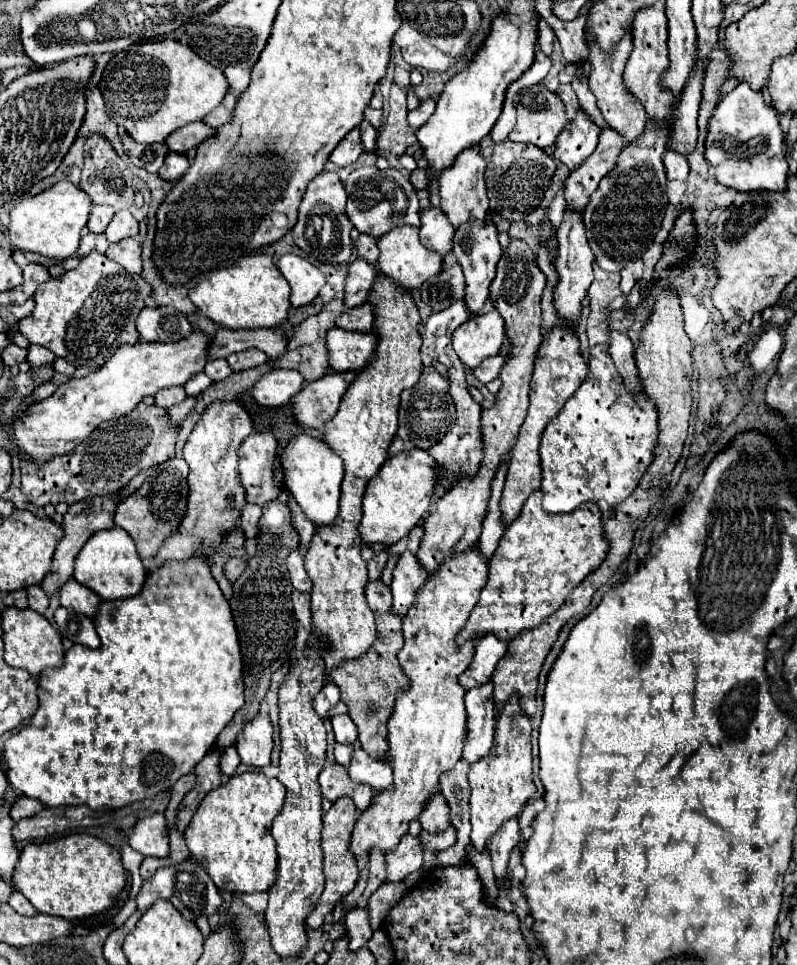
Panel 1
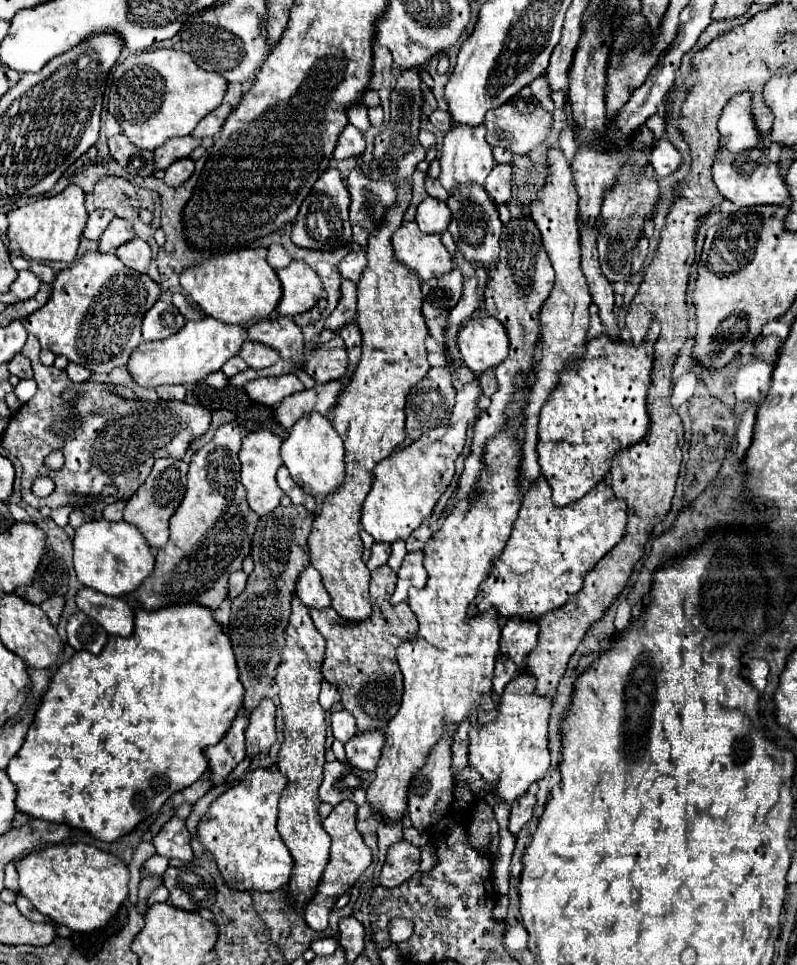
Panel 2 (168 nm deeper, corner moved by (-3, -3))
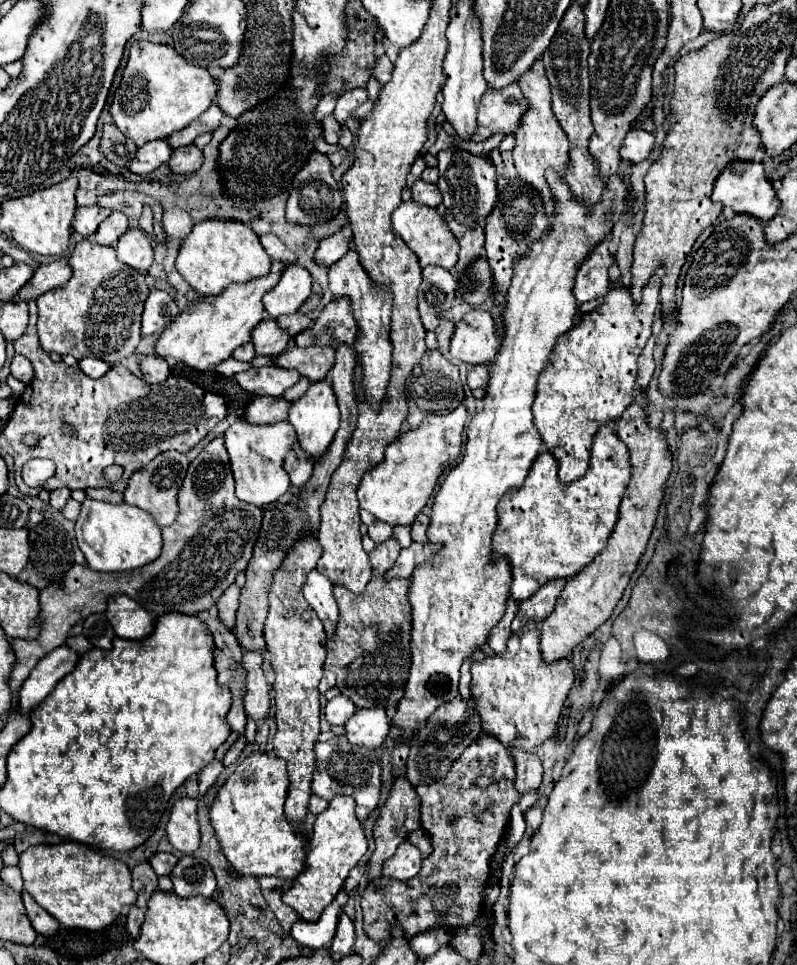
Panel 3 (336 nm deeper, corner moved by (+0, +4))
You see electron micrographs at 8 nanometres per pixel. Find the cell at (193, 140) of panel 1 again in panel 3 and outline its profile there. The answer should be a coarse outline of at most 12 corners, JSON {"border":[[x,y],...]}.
{"border":[[152,140],[136,150],[126,168],[144,176],[170,160],[166,140]]}

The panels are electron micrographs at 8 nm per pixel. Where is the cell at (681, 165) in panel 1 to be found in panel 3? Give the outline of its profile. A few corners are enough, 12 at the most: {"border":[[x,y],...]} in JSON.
{"border":[[632,126],[620,146],[622,160],[642,162],[654,136]]}

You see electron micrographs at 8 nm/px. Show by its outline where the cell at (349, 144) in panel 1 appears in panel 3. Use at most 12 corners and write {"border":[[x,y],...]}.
{"border":[[332,116],[322,118],[322,136],[338,144],[340,124]]}

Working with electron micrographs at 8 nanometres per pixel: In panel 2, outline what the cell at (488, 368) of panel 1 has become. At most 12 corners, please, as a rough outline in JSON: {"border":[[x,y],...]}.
{"border":[[483,395],[455,397],[431,429],[375,467],[361,525],[377,543],[407,539],[455,475]]}

